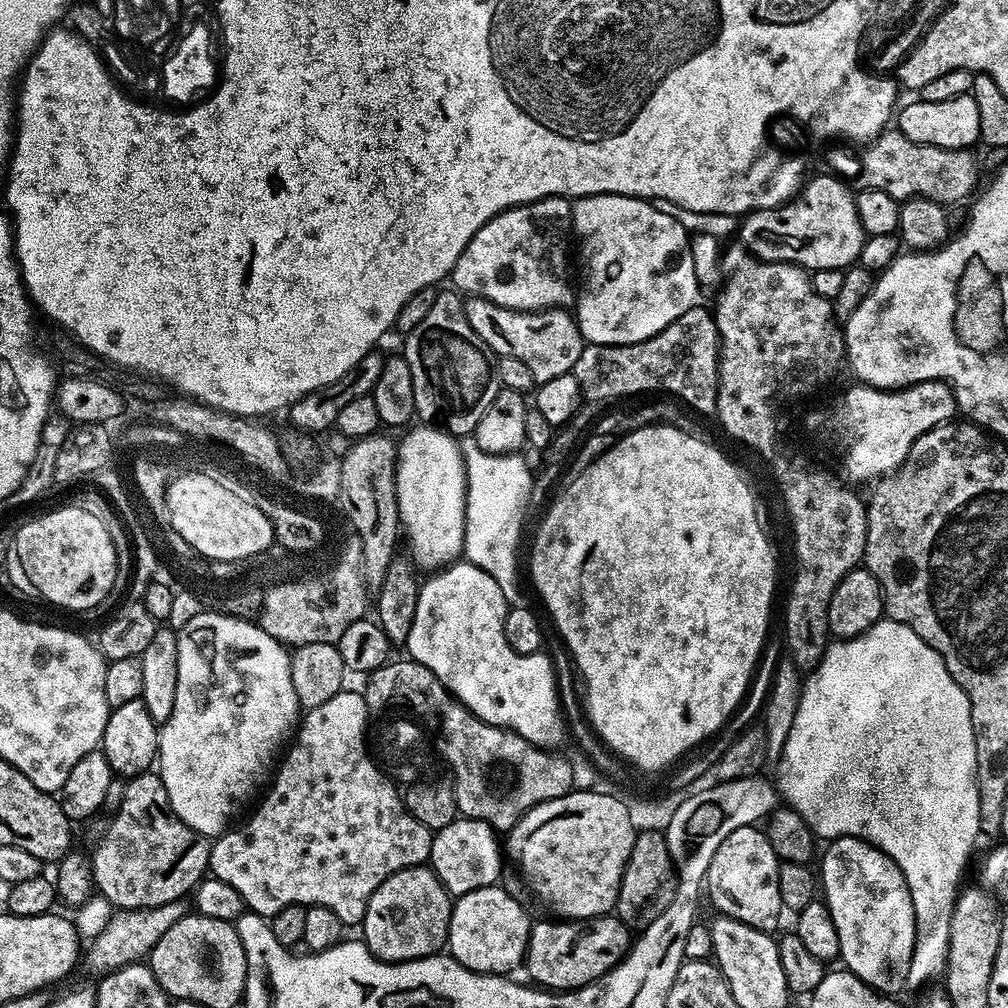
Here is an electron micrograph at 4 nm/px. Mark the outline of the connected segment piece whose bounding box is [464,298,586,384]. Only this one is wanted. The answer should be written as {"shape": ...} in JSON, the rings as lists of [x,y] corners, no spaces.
{"shape":[[[468,298],[464,300],[464,316],[474,326],[474,334],[486,342],[486,346],[497,357],[522,358],[530,366],[536,384],[550,382],[558,374],[571,372],[578,354],[585,346],[584,335],[576,325],[575,315],[562,308],[546,308],[543,312],[519,312],[498,306],[489,300]]]}

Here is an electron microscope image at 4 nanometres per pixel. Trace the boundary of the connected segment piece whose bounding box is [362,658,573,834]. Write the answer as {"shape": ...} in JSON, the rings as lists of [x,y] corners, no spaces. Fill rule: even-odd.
{"shape":[[[411,658],[403,659],[389,659],[381,668],[367,673],[368,681],[362,685],[364,701],[368,708],[412,704],[432,728],[440,728],[440,752],[448,752],[444,760],[456,764],[450,776],[460,776],[456,810],[461,817],[486,822],[497,833],[507,834],[534,806],[573,791],[567,755],[559,756],[559,751],[534,746],[508,728],[482,722],[434,678],[429,668]]]}

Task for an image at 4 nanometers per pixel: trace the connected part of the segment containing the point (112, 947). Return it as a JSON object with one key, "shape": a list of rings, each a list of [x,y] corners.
{"shape":[[[179,899],[153,908],[117,911],[106,928],[87,945],[86,960],[88,956],[89,966],[96,971],[96,974],[103,974],[111,972],[113,968],[121,968],[123,964],[135,964],[143,961],[151,953],[158,938],[162,938],[162,934],[166,934],[166,930],[170,930],[170,926],[174,926],[174,922],[189,915],[189,905],[187,904],[187,908],[184,903],[183,899]]]}

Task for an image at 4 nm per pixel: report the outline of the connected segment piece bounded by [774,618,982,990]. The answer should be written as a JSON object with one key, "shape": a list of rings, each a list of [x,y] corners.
{"shape":[[[882,618],[870,630],[858,634],[849,640],[836,640],[829,643],[824,650],[824,656],[816,663],[815,668],[807,673],[800,692],[800,701],[797,713],[794,714],[793,725],[790,726],[789,737],[782,746],[781,756],[778,761],[780,773],[774,776],[778,785],[778,792],[786,799],[787,807],[793,808],[797,814],[810,826],[810,830],[821,841],[831,842],[840,836],[853,836],[859,840],[865,840],[873,844],[880,852],[886,853],[902,870],[906,878],[906,886],[910,890],[910,898],[914,902],[914,922],[916,923],[916,937],[914,938],[914,954],[910,958],[910,974],[908,975],[908,988],[920,988],[923,984],[931,982],[935,976],[943,977],[948,967],[948,951],[950,950],[950,920],[954,918],[954,906],[956,897],[962,891],[960,879],[964,876],[964,867],[976,848],[976,839],[981,839],[980,811],[980,787],[976,771],[978,770],[978,754],[976,753],[976,735],[972,725],[970,714],[970,702],[954,682],[950,670],[946,670],[946,662],[910,626],[902,622],[894,622]]]}

